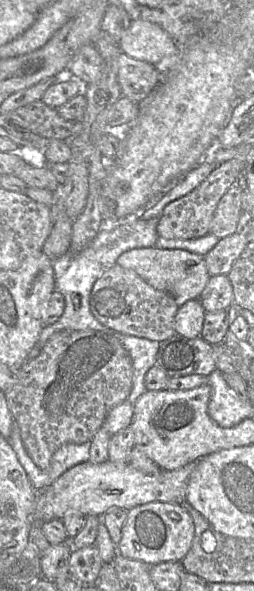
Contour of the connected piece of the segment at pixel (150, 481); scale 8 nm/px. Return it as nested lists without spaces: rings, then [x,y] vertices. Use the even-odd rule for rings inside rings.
[[[134,447],[131,449],[131,454],[130,454],[130,457],[129,457],[129,461],[127,463],[119,463],[119,462],[113,462],[113,461],[107,461],[107,462],[104,462],[104,463],[101,463],[101,464],[96,464],[96,463],[91,463],[90,461],[87,461],[85,463],[82,463],[82,464],[79,464],[79,465],[76,465],[75,467],[67,470],[65,473],[63,473],[58,479],[56,479],[52,484],[50,484],[49,486],[41,489],[41,490],[38,490],[36,492],[36,497],[35,497],[35,502],[34,502],[34,510],[33,510],[33,513],[32,513],[32,520],[34,521],[34,524],[33,525],[43,525],[44,523],[46,522],[49,522],[49,521],[52,521],[52,520],[61,520],[66,514],[68,513],[80,513],[82,514],[85,518],[89,517],[89,516],[98,516],[100,517],[101,515],[103,515],[104,513],[107,512],[107,510],[111,507],[120,507],[120,508],[123,508],[123,509],[126,509],[127,511],[129,511],[130,509],[133,509],[135,507],[138,507],[138,506],[141,506],[141,505],[145,505],[145,504],[148,504],[148,503],[153,503],[153,502],[163,502],[163,503],[172,503],[172,504],[178,504],[180,506],[182,506],[182,503],[185,502],[185,492],[186,492],[186,487],[187,487],[187,482],[188,482],[188,479],[189,479],[189,476],[191,474],[191,472],[194,470],[194,467],[195,465],[197,464],[197,462],[193,462],[191,464],[188,464],[178,470],[173,470],[173,471],[168,471],[166,469],[163,469],[161,468],[152,458],[150,458],[146,453],[144,453],[142,451],[142,453],[145,455],[145,457],[147,457],[149,460],[151,460],[154,464],[156,464],[159,468],[160,468],[160,471],[159,472],[147,472],[147,471],[143,471],[141,469],[138,469],[138,468],[135,468],[131,465],[131,455],[132,455],[132,451],[133,451]]]

